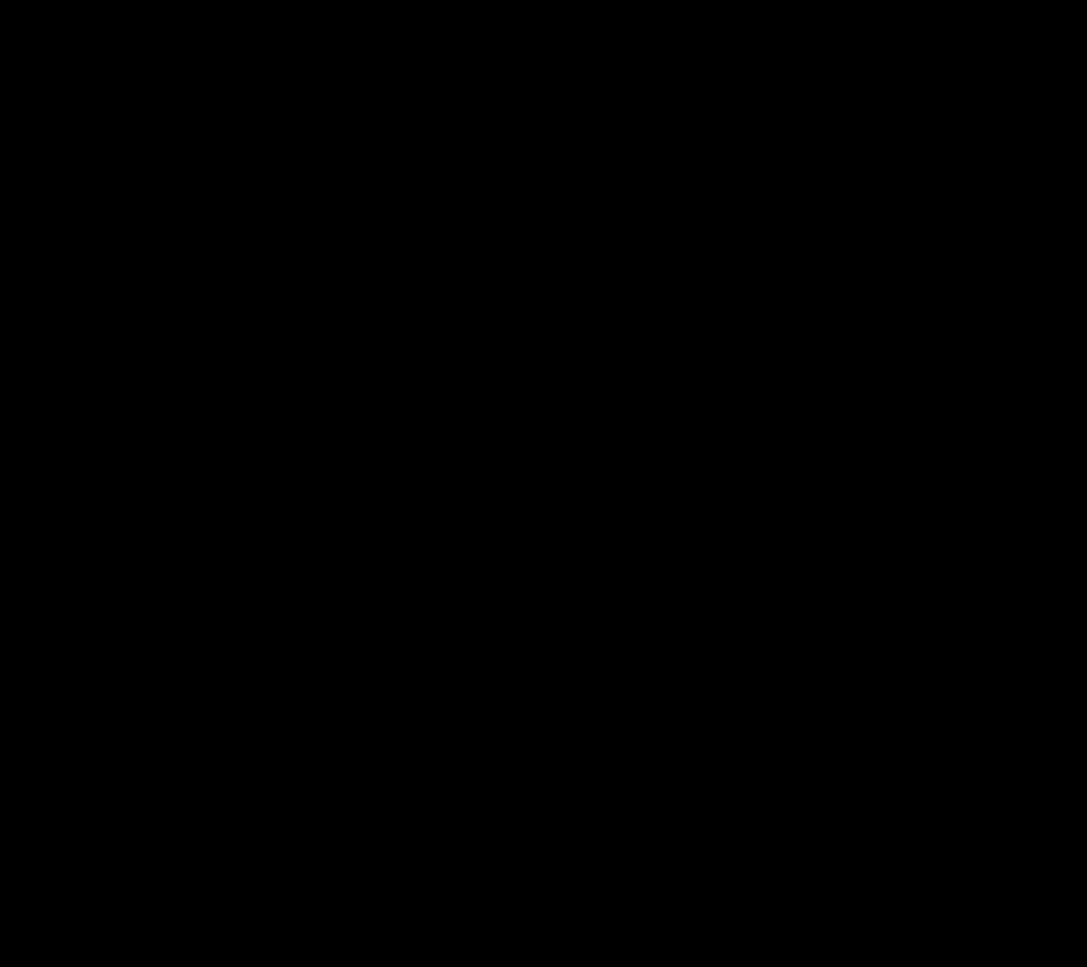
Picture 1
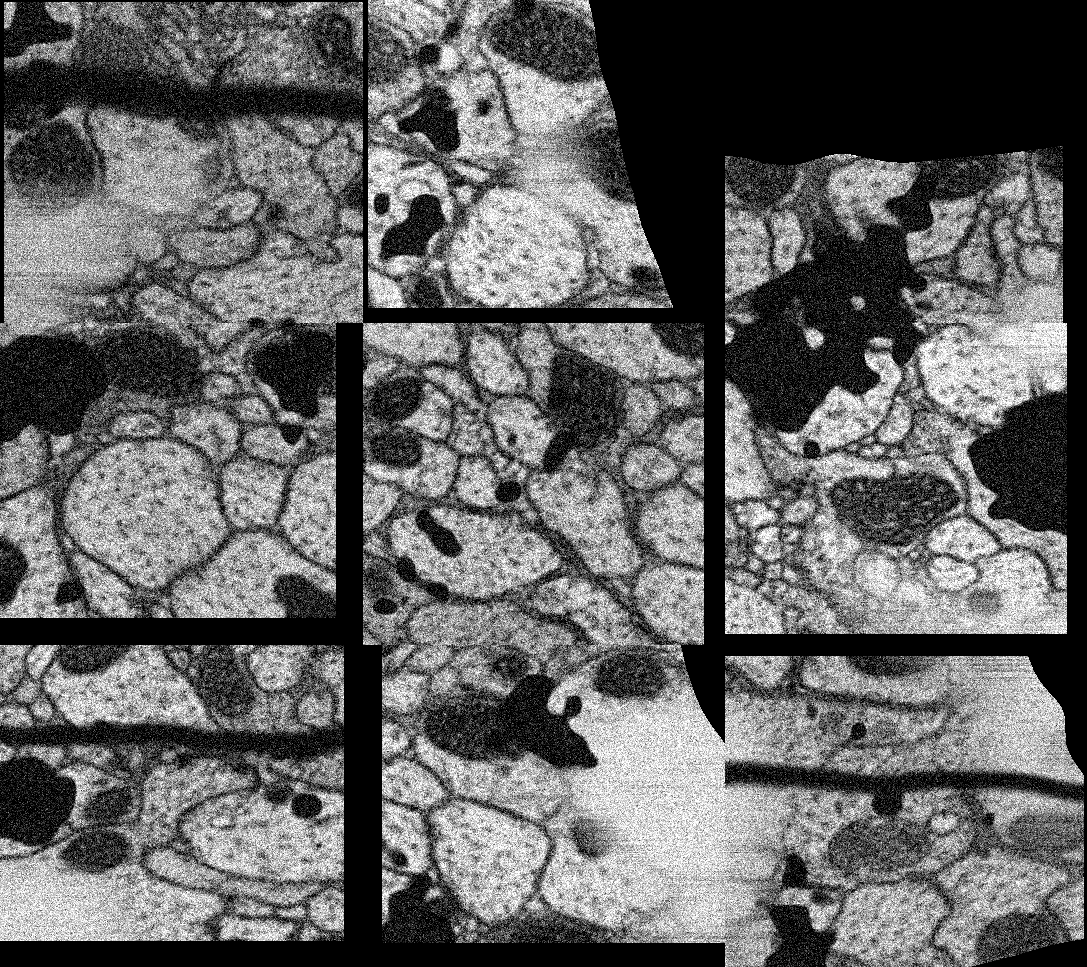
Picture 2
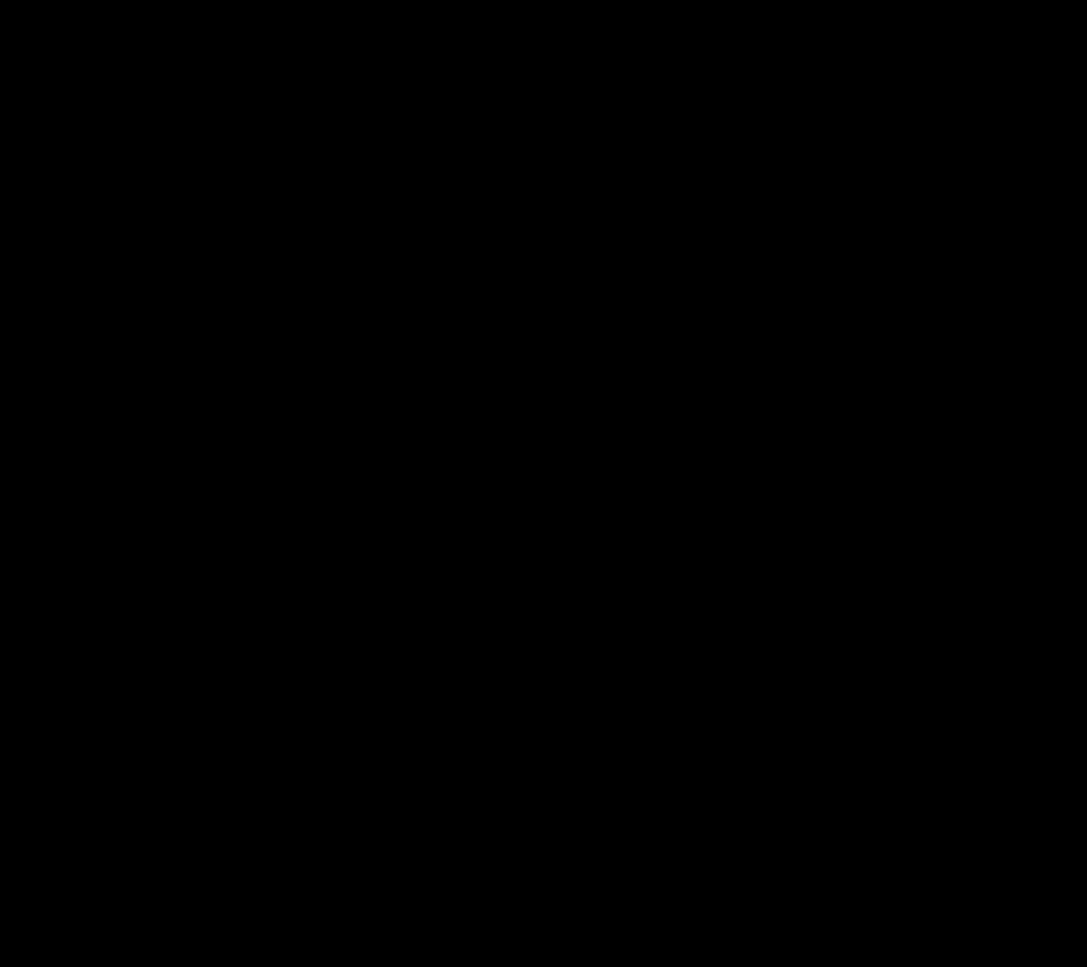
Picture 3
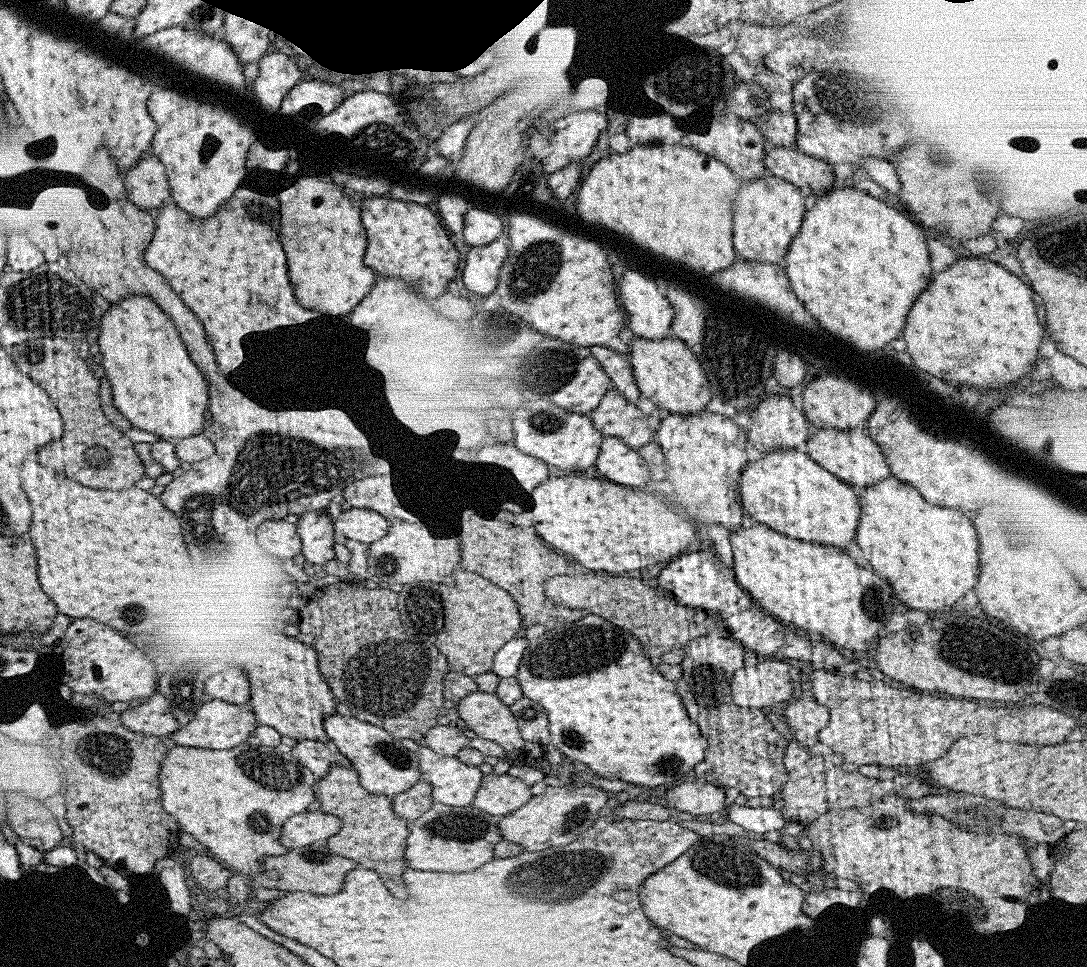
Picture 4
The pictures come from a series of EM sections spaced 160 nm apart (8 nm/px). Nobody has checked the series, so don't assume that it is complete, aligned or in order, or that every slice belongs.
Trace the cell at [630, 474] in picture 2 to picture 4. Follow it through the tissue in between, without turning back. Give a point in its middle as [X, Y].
[774, 423]

